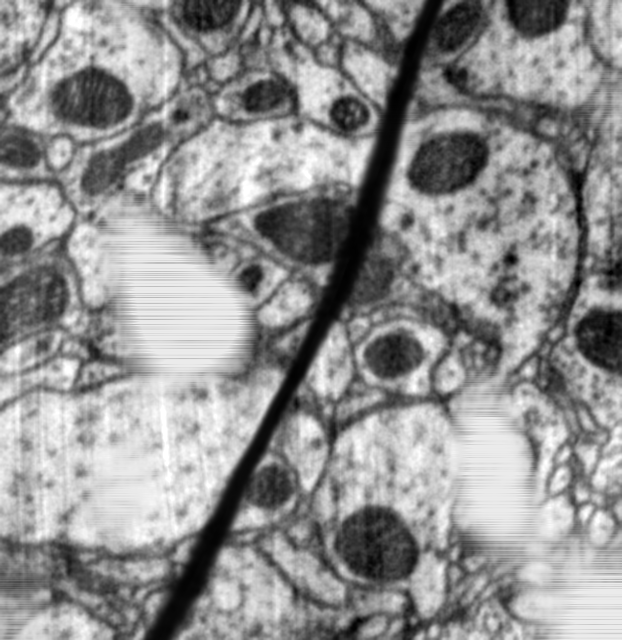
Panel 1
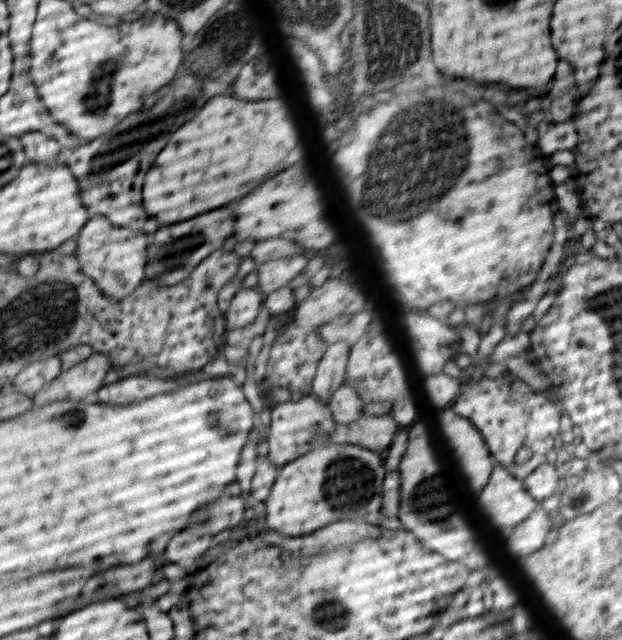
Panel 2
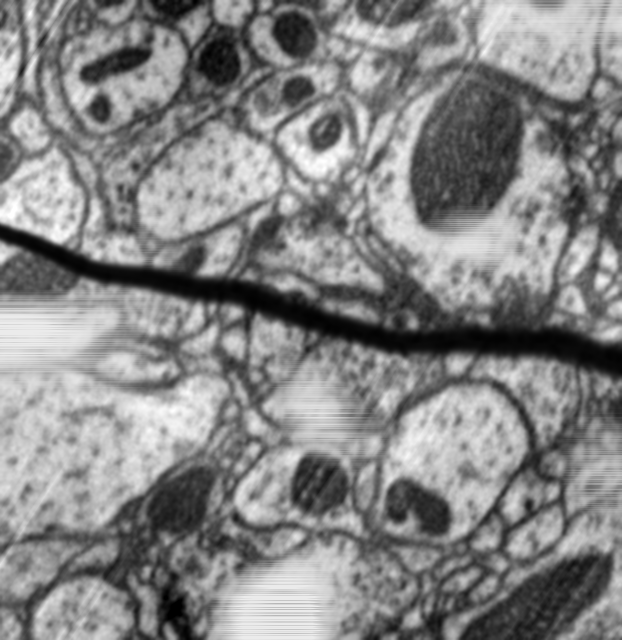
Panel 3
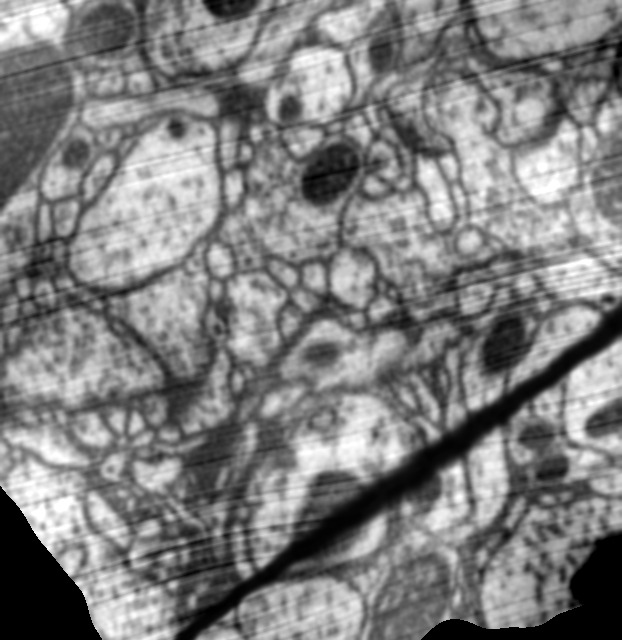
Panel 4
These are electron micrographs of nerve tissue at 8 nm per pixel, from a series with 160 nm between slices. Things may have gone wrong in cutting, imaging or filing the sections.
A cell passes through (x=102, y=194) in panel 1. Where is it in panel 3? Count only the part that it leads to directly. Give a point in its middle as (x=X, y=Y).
(x=121, y=173)

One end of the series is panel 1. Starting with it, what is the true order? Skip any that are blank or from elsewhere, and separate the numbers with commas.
1, 2, 3, 4

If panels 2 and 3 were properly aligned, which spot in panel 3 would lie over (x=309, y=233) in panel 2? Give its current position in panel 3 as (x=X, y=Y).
(x=277, y=281)

